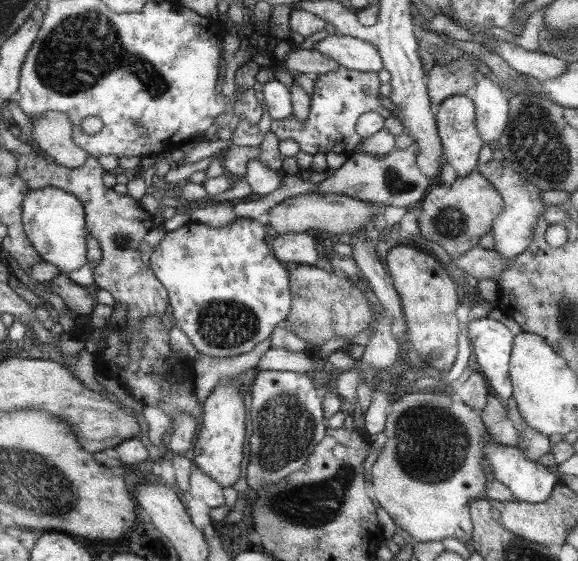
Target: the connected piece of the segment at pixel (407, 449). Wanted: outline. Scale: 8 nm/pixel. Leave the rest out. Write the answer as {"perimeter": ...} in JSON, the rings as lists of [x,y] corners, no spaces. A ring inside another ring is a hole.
{"perimeter":[[[400,393],[388,409],[383,430],[387,441],[369,463],[374,500],[387,512],[395,526],[408,532],[413,541],[432,542],[457,538],[467,545],[473,530],[469,502],[487,499],[486,478],[480,467],[484,458],[481,442],[484,428],[480,416],[474,414],[462,401],[452,402],[450,396],[432,396],[432,393]]]}

